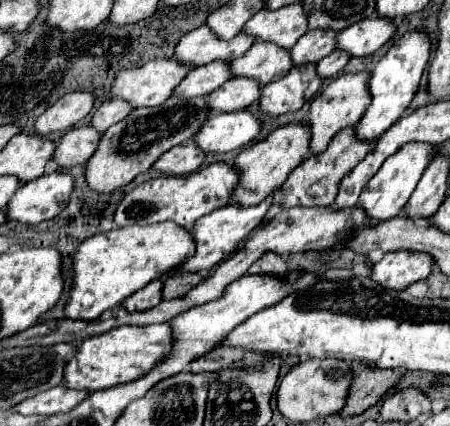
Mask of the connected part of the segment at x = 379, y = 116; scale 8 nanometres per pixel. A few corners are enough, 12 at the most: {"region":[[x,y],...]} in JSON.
{"region":[[421,31],[375,65],[355,125],[375,141],[407,111],[429,61]]}

